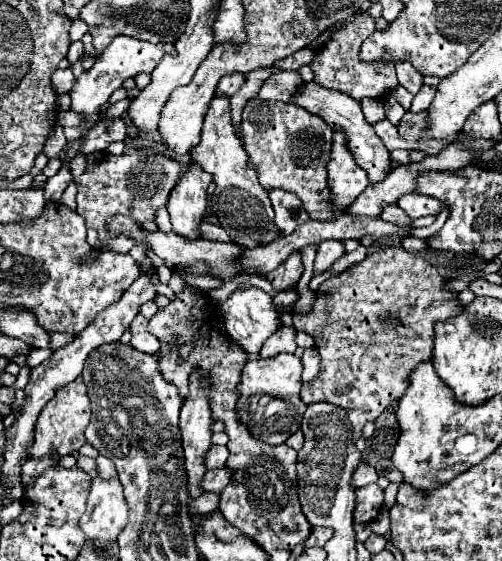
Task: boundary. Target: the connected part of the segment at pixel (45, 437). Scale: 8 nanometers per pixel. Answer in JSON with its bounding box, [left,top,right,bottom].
[28,377,92,457]

